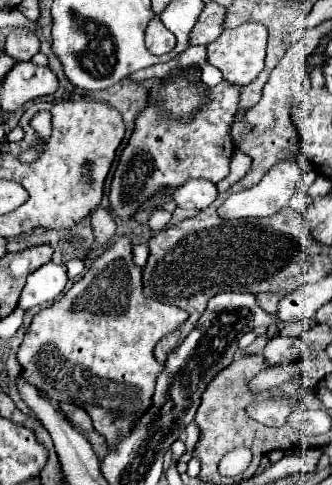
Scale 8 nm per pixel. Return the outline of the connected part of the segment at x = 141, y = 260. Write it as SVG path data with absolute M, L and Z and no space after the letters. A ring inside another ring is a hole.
M138 244L132 250L133 261L136 265L144 268L149 257L149 249L147 244Z

